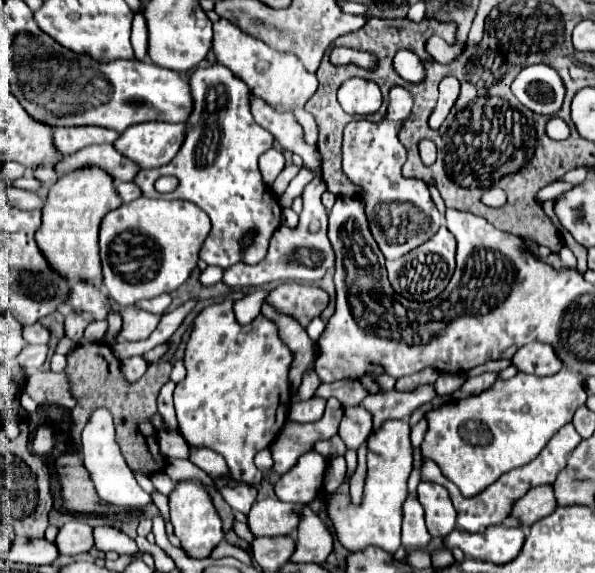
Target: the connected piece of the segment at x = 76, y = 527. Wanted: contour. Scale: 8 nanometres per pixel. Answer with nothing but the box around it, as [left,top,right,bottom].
[56,521,94,555]

